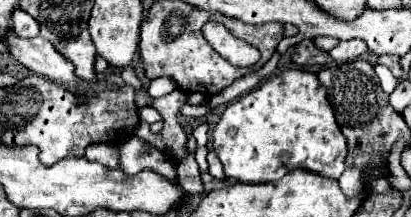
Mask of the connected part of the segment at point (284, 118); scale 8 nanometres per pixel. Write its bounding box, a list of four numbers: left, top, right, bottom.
[212,68,346,182]

